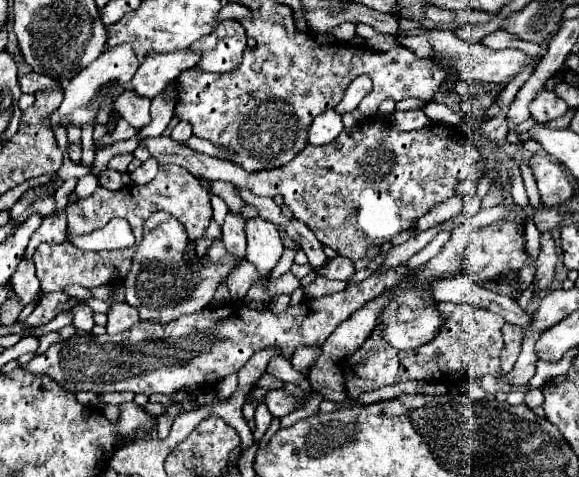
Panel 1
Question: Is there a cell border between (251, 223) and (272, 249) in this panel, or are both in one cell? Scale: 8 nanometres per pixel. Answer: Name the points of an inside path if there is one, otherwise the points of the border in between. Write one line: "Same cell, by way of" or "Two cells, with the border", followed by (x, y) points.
Same cell, by way of (260, 237)

